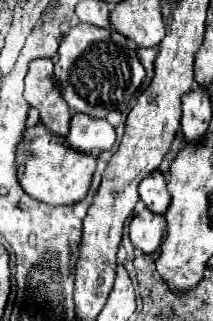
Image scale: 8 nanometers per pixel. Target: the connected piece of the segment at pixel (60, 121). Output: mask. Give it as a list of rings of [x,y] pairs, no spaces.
[[[40,57],[28,65],[24,99],[40,111],[40,121],[48,131],[66,137],[70,129],[70,109],[60,89],[52,81],[54,63],[52,59]]]

